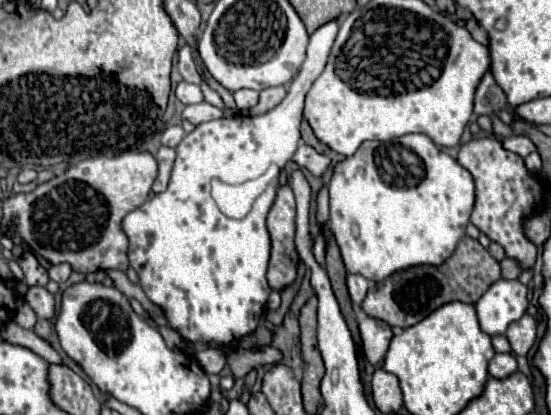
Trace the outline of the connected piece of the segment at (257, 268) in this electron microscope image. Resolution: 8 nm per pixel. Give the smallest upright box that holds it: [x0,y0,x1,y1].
[123,18,339,348]

